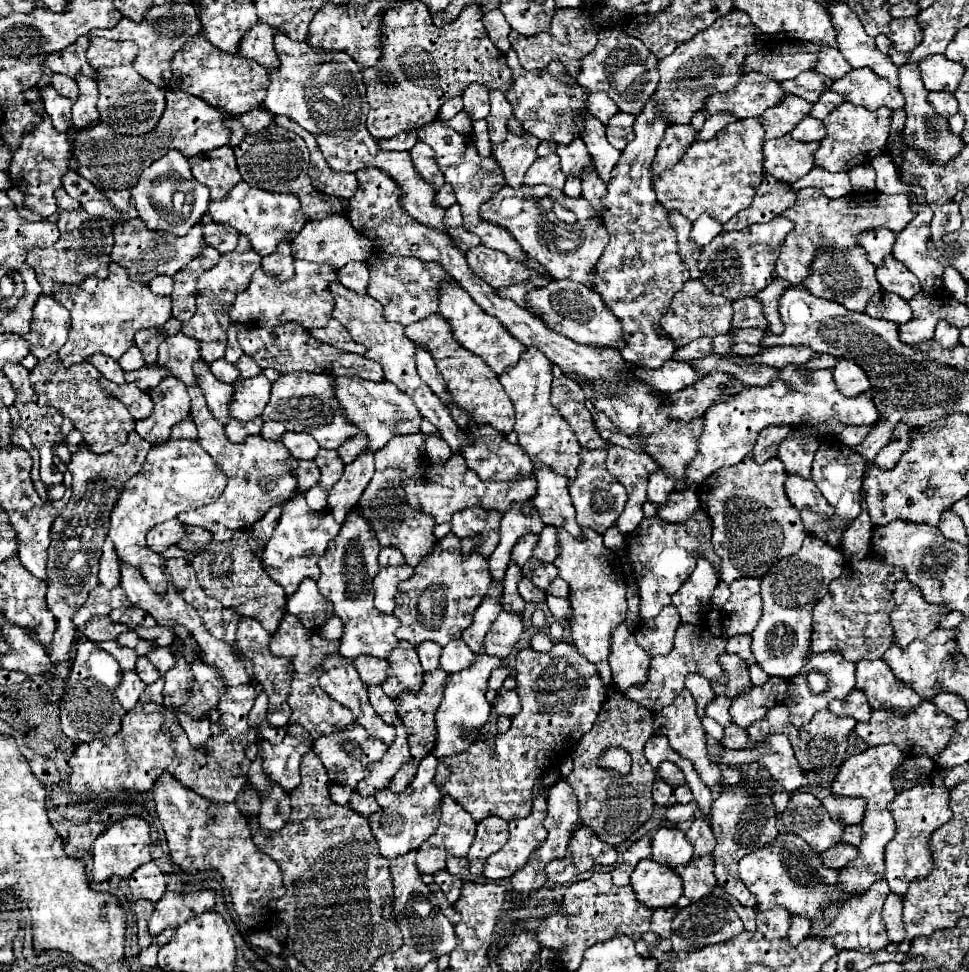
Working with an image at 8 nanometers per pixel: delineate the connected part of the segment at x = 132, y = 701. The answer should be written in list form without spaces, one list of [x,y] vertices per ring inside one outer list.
[[[124,672],[122,674],[122,684],[120,684],[116,694],[118,694],[118,700],[126,712],[136,706],[136,702],[144,694],[144,688],[146,688],[146,684],[138,678],[136,672]]]

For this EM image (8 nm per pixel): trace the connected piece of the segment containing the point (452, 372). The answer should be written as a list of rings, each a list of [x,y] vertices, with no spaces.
[[[432,314],[428,318],[422,318],[422,320],[414,322],[414,324],[408,324],[404,328],[404,334],[406,334],[406,338],[414,340],[414,344],[418,348],[424,348],[424,350],[428,350],[432,354],[440,374],[448,382],[450,396],[464,410],[474,412],[474,418],[476,418],[478,424],[490,424],[492,428],[496,428],[502,434],[510,434],[512,432],[514,410],[512,410],[512,402],[508,402],[508,396],[506,396],[504,388],[498,382],[498,376],[486,366],[486,362],[482,358],[478,358],[476,354],[464,350],[452,338],[450,326],[440,314]]]

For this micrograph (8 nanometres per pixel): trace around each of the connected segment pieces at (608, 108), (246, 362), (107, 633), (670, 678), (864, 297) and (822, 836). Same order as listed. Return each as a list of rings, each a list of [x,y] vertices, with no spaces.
[[[602,92],[588,94],[588,110],[592,110],[592,114],[604,124],[608,124],[608,120],[618,112],[616,104],[608,98],[608,94],[602,94]]]
[[[242,354],[240,360],[236,362],[236,366],[240,368],[242,376],[240,378],[252,378],[252,376],[258,376],[262,372],[262,368],[248,356],[248,354]]]
[[[104,616],[104,618],[92,618],[92,620],[84,626],[84,630],[82,630],[84,638],[86,638],[86,640],[92,640],[92,642],[116,640],[116,638],[118,638],[120,634],[124,634],[124,632],[126,632],[126,626],[112,622],[108,616]]]
[[[682,624],[682,626],[676,630],[674,650],[672,650],[668,656],[656,656],[656,658],[652,660],[652,666],[650,666],[648,682],[646,682],[644,686],[638,686],[638,688],[628,690],[626,696],[628,696],[632,702],[644,706],[646,710],[658,712],[658,710],[662,710],[664,706],[668,706],[668,704],[676,698],[676,694],[682,692],[686,674],[698,672],[700,676],[704,676],[704,678],[708,678],[708,680],[722,678],[722,676],[724,676],[724,670],[722,670],[722,666],[716,662],[716,658],[718,658],[722,652],[724,652],[724,640],[712,636],[706,626],[688,626],[688,624]]]
[[[854,246],[846,252],[824,250],[824,248],[816,250],[816,256],[810,264],[810,274],[804,280],[804,286],[812,296],[828,298],[830,302],[838,302],[852,312],[862,312],[864,306],[868,304],[868,298],[872,298],[872,294],[880,290],[880,284],[876,280],[876,266],[868,262],[862,246]]]
[[[806,792],[792,794],[786,810],[782,812],[784,830],[804,838],[816,852],[824,852],[840,842],[842,824],[832,822],[822,802]]]

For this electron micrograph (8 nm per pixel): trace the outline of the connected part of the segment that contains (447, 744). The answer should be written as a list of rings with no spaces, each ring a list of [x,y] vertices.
[[[480,654],[480,656],[476,656],[476,662],[470,668],[464,668],[462,672],[456,672],[456,674],[450,674],[446,690],[444,690],[442,704],[436,712],[438,738],[436,738],[436,746],[432,752],[436,758],[452,756],[458,750],[468,750],[468,746],[472,742],[464,742],[464,738],[460,738],[460,734],[464,734],[464,730],[472,730],[472,726],[482,728],[486,724],[486,720],[490,716],[490,704],[486,700],[488,678],[490,678],[490,672],[500,664],[502,664],[500,658],[490,658],[486,654]]]

